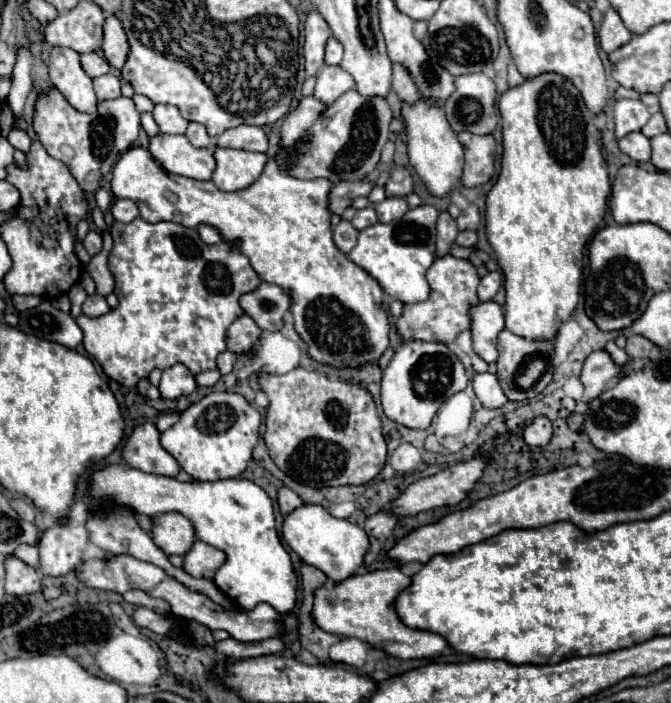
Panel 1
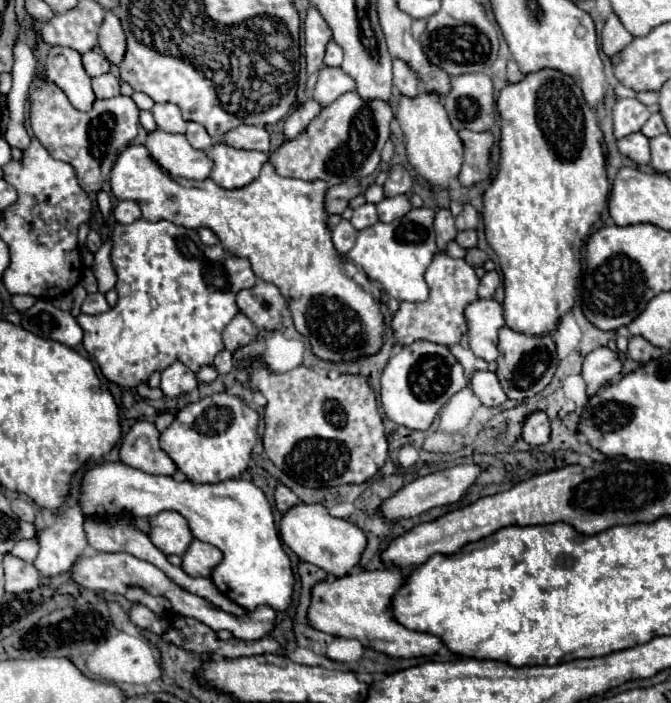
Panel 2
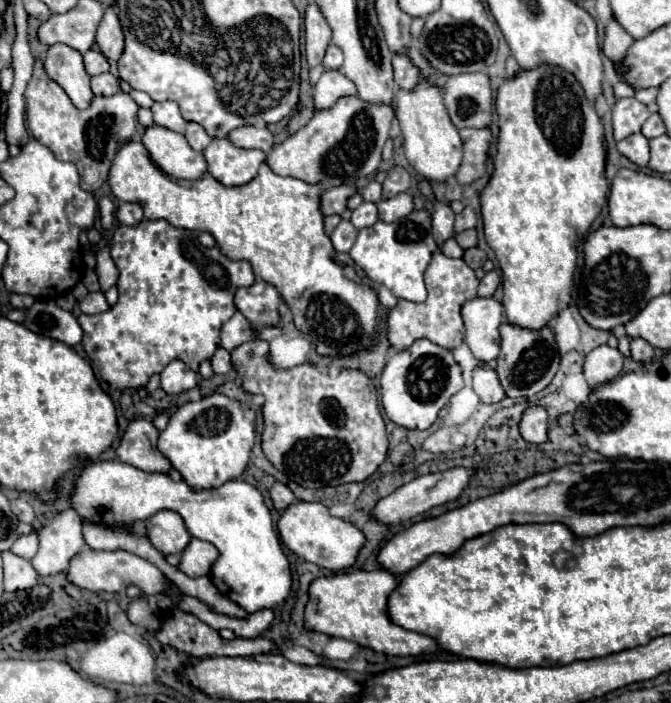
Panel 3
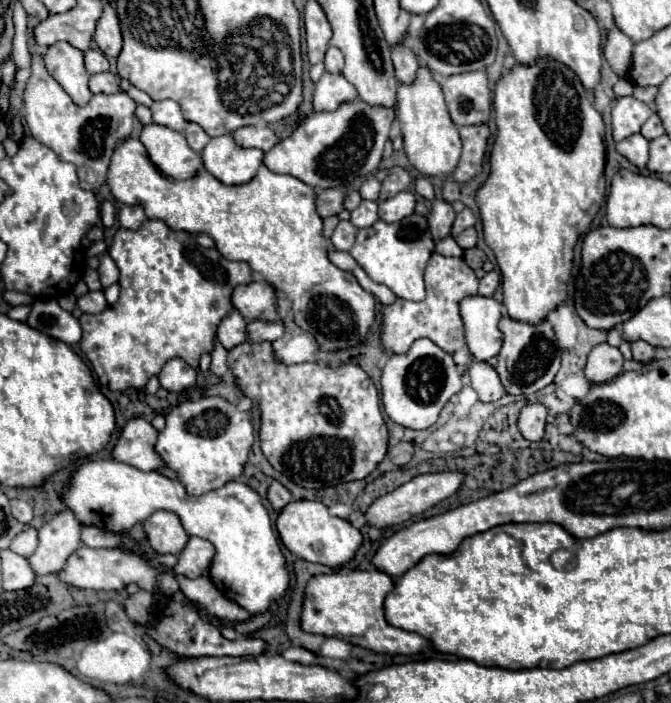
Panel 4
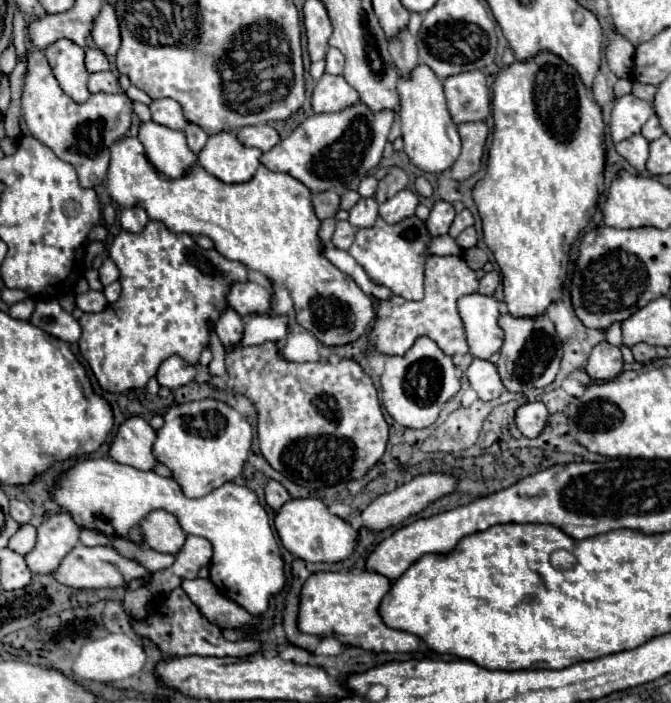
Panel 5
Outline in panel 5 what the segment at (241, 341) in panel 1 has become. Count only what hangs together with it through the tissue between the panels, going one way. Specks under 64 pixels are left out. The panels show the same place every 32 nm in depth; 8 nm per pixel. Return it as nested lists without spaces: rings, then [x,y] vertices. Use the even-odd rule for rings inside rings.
[[[232,308],[224,310],[216,320],[216,334],[220,336],[220,342],[224,346],[236,344],[242,338],[242,332],[244,332],[244,320]]]

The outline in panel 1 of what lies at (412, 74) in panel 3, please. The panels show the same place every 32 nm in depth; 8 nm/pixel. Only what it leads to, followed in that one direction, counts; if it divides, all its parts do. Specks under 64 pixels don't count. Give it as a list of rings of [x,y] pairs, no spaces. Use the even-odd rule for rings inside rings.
[[[394,64],[394,80],[392,80],[394,92],[400,96],[400,100],[414,104],[420,94],[416,92],[416,82],[412,80],[412,74],[406,68],[400,68],[400,64]]]

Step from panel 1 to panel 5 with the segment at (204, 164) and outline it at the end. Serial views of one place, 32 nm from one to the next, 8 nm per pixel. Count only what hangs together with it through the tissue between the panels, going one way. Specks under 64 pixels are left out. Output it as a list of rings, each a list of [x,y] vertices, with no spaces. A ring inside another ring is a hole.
[[[152,120],[140,124],[138,140],[142,142],[146,156],[154,168],[168,178],[184,176],[184,172],[198,162],[196,154],[186,146],[184,132],[170,130]]]

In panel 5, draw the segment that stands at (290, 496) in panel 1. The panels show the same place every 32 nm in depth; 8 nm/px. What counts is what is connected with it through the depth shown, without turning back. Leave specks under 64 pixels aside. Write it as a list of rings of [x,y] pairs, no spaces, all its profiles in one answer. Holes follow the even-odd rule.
[[[268,480],[266,488],[264,488],[264,496],[266,496],[266,504],[274,510],[278,510],[284,502],[290,500],[290,494],[286,492],[286,488],[276,480]]]

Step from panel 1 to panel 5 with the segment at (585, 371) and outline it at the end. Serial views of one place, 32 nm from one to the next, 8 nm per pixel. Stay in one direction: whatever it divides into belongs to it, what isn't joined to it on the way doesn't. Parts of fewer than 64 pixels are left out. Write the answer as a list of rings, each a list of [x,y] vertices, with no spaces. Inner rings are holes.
[[[604,340],[592,348],[592,354],[586,364],[586,372],[594,380],[612,380],[622,372],[622,364],[624,362],[620,348]]]

